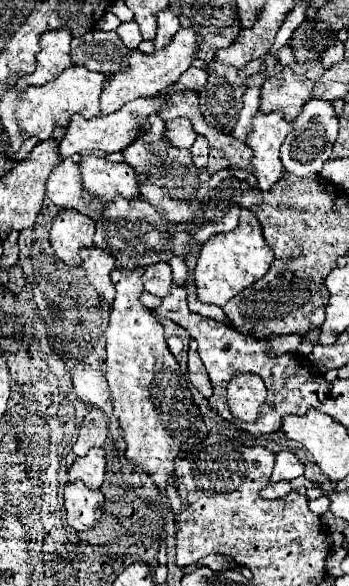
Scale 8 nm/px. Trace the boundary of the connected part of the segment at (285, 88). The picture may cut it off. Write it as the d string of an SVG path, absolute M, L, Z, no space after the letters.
M284 66L276 76L268 78L262 88L262 112L282 110L288 122L300 116L304 104L312 98L314 82L302 74L296 74L290 66Z

